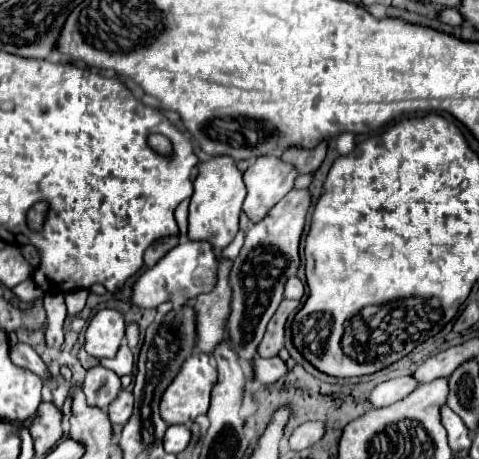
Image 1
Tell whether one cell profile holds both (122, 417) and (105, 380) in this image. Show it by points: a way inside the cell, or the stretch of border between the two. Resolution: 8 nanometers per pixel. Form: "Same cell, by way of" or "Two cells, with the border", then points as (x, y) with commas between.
Two cells, with the border (107, 412), (109, 404), (113, 402), (113, 400), (119, 395), (119, 392), (122, 390)

